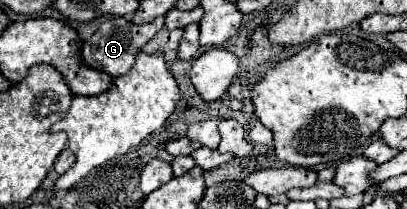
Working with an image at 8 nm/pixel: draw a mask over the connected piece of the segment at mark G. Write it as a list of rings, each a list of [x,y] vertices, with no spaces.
[[[111,17],[107,19],[105,23],[99,25],[99,29],[83,43],[83,49],[81,49],[81,55],[83,55],[83,61],[97,69],[97,71],[103,71],[111,77],[119,77],[119,75],[125,75],[133,61],[135,61],[135,55],[141,51],[141,47],[163,27],[163,17],[155,17],[151,23],[147,25],[133,25],[131,21],[123,19],[123,17]]]

